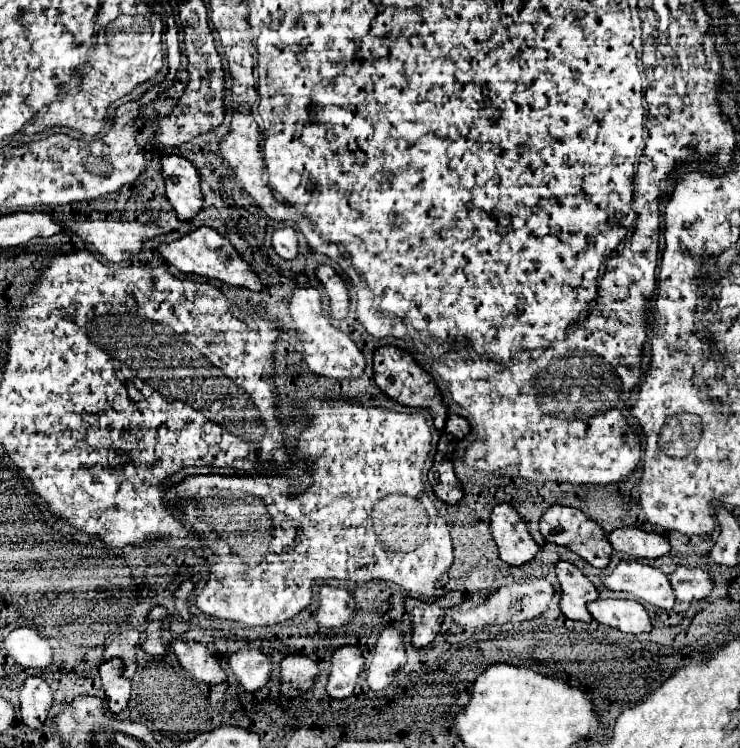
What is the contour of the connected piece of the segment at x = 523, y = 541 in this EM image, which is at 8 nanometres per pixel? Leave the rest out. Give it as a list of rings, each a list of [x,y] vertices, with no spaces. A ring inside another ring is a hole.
[[[496,505],[492,509],[492,535],[502,561],[520,567],[534,559],[538,545],[534,543],[526,521],[512,505]]]

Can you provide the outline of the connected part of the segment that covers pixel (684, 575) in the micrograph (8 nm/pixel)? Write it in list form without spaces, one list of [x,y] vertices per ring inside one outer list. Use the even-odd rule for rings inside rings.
[[[678,567],[672,575],[672,587],[678,601],[702,601],[710,597],[714,587],[714,579],[702,569]]]

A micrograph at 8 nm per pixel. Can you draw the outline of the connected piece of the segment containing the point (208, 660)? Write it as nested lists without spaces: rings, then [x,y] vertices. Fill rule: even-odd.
[[[176,641],[170,645],[172,653],[178,657],[182,667],[190,671],[196,679],[218,685],[228,681],[226,671],[220,667],[218,659],[210,653],[210,649],[202,643],[192,643],[192,641]]]

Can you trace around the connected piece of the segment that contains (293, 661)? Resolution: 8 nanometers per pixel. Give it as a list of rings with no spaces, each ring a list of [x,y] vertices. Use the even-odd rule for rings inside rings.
[[[286,655],[280,663],[280,671],[282,671],[280,689],[286,699],[294,699],[300,693],[310,691],[314,679],[320,675],[318,663],[306,655]]]

